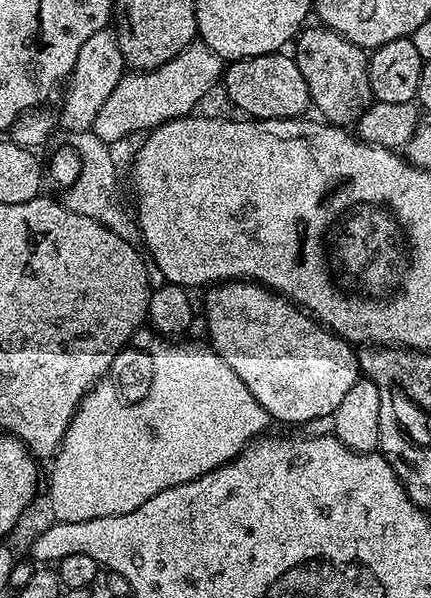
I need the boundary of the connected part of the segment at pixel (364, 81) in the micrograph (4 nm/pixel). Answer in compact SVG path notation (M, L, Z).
M323 25L305 26L294 40L294 58L298 70L302 72L302 78L306 80L306 89L312 98L311 106L316 107L315 114L321 120L327 121L333 127L351 128L366 113L366 109L373 103L372 90L370 89L370 77L368 76L368 55L365 48L354 45L346 37L342 37L337 31Z

